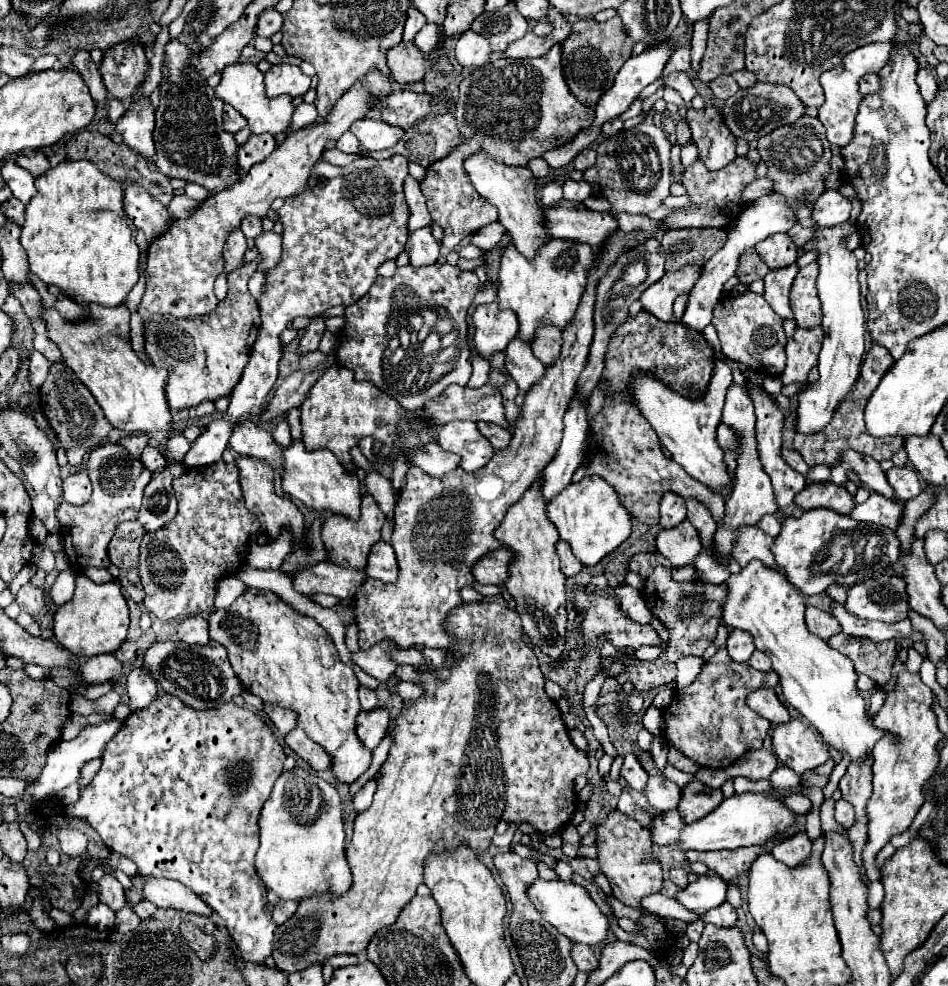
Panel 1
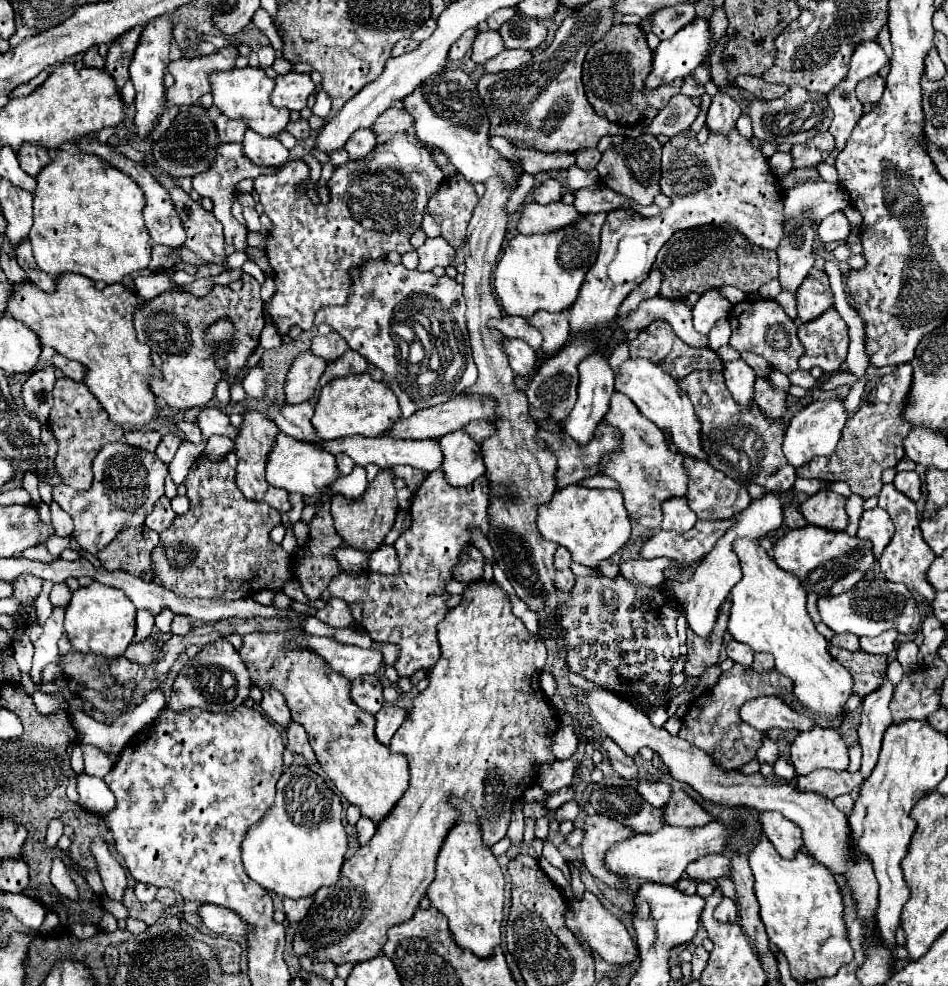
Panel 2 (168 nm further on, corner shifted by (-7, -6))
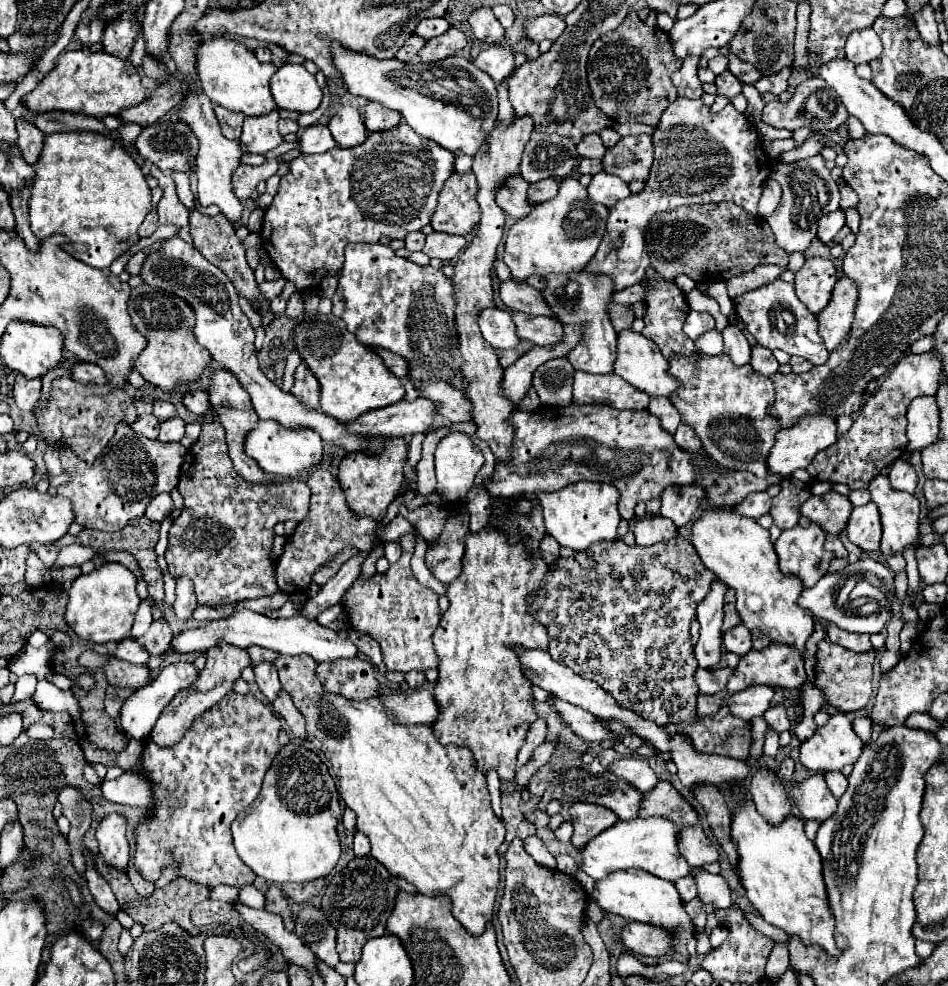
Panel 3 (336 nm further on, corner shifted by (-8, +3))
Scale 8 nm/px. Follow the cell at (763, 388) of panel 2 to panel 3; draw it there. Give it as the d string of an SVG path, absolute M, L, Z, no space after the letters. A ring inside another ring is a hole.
M754 345L752 347L752 361L750 365L754 367L756 373L764 375L764 377L772 377L778 373L778 361L774 359L772 351L766 349L766 347L760 347L760 345Z

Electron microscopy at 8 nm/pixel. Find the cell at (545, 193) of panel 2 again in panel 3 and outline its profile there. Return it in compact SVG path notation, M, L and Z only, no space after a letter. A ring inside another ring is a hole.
M540 179L538 183L530 183L528 197L532 203L544 203L558 193L560 179Z

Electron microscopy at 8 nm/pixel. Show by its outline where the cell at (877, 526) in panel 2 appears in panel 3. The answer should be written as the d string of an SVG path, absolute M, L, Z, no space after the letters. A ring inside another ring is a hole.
M870 501L868 505L854 507L848 525L846 525L848 539L858 545L862 551L878 551L880 549L880 537L882 537L882 525L878 507Z

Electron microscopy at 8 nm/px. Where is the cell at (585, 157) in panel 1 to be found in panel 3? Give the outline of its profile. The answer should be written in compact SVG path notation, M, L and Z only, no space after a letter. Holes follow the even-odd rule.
M592 133L592 135L586 135L586 137L576 145L576 151L578 151L580 157L602 159L606 147L602 145L602 139L598 137L598 133Z

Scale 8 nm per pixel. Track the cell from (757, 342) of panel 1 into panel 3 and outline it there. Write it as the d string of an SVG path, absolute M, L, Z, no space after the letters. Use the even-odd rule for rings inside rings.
M774 279L772 283L748 291L742 297L732 299L736 315L744 321L744 327L750 335L754 335L756 343L768 349L782 349L788 355L798 355L808 359L812 365L822 365L828 359L828 351L824 347L822 337L818 335L816 317L800 303L794 293L794 285L784 283L782 279Z

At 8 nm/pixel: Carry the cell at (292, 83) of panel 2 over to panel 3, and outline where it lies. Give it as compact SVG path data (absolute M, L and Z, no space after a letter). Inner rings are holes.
M282 65L270 81L272 97L280 109L310 113L322 101L322 89L302 65Z

